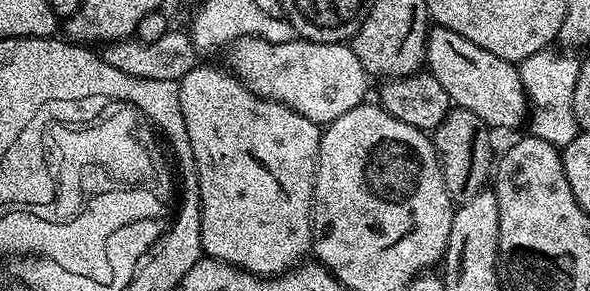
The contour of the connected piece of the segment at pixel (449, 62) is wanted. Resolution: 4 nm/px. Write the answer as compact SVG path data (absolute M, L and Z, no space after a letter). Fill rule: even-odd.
M441 25L429 28L424 59L427 72L442 83L453 106L474 111L474 115L493 130L512 129L523 121L525 124L530 106L520 70L513 62L498 59L498 55L490 55L490 51L482 51L482 47L470 43L470 39L462 39L462 35Z

